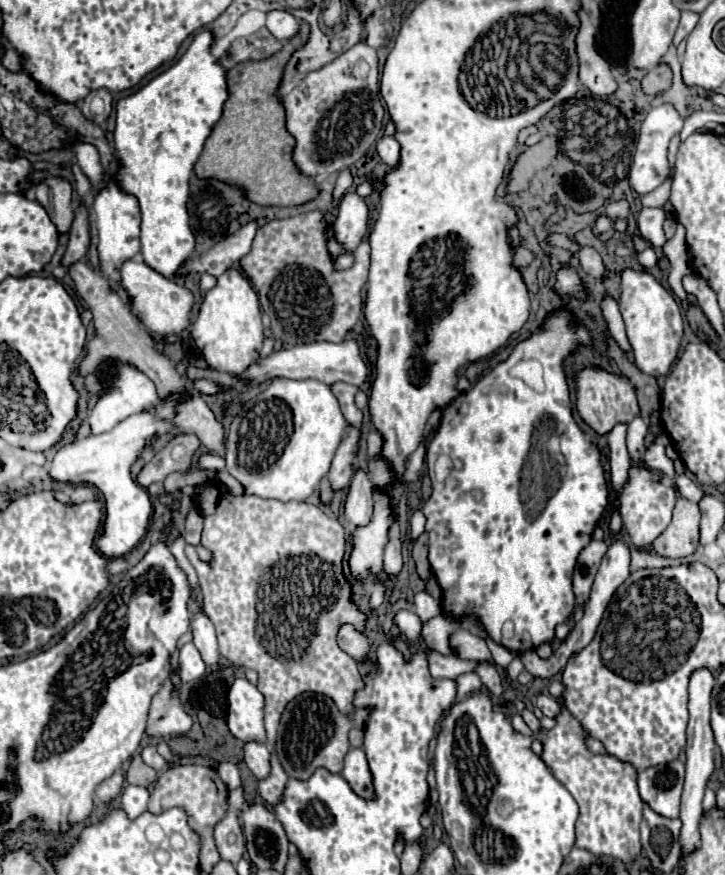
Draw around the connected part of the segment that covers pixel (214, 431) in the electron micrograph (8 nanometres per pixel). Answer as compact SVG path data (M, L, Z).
M202 398L186 400L186 404L178 408L178 420L174 420L174 426L188 434L196 434L200 442L208 448L208 452L222 458L226 456L224 424L214 416L214 412Z

